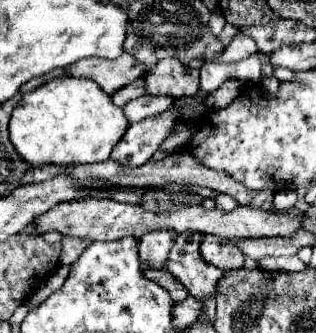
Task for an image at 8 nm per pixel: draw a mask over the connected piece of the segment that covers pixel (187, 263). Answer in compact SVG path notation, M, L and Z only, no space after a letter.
M181 232L171 248L165 270L169 270L195 298L205 300L217 292L217 282L223 272L209 262L203 262L199 254L201 234L199 232Z

